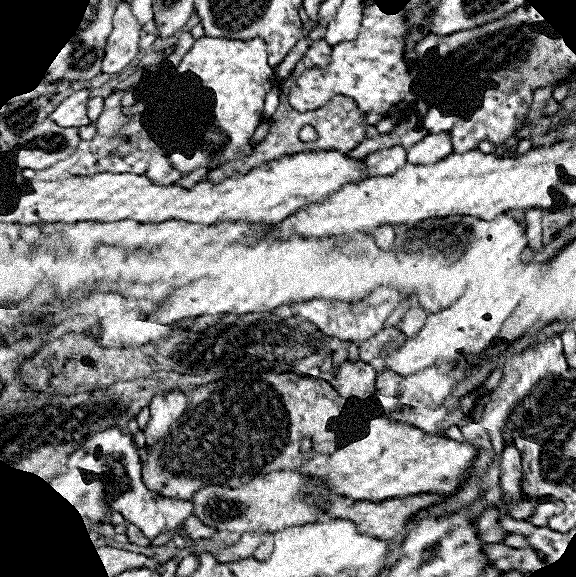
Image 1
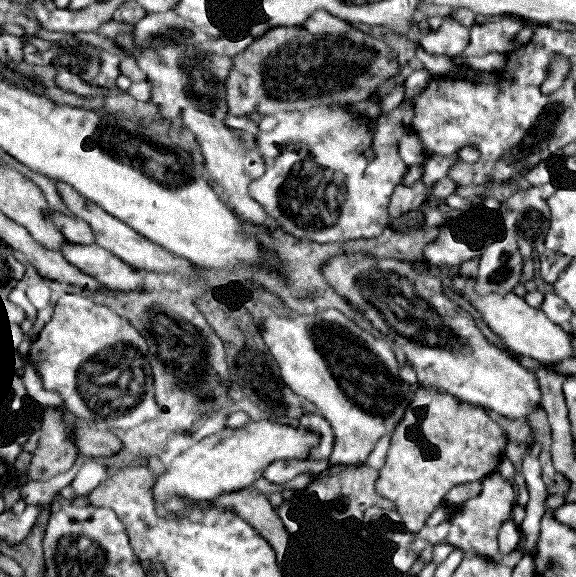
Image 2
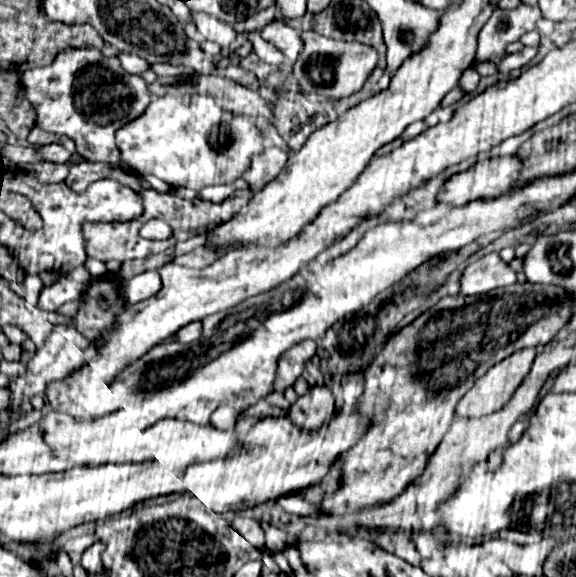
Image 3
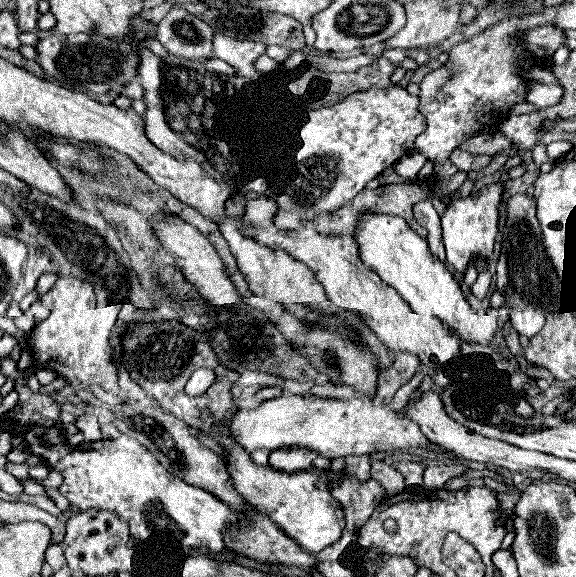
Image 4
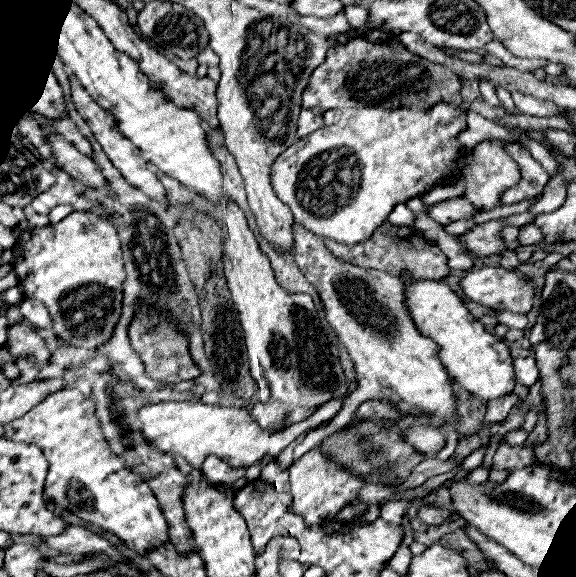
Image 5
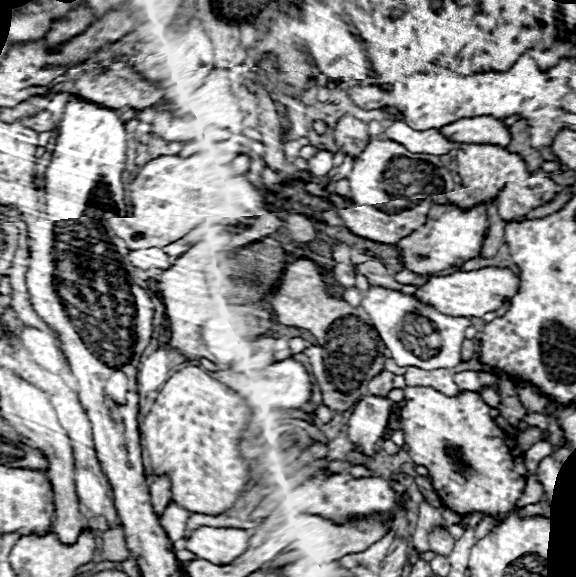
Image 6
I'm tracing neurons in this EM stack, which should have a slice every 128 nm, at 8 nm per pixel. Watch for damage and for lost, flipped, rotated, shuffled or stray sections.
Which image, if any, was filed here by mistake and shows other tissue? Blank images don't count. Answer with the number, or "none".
6

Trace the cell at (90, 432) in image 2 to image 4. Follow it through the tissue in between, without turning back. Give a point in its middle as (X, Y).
(39, 409)

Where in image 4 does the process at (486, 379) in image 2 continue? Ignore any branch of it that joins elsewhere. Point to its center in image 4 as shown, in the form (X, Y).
(362, 302)

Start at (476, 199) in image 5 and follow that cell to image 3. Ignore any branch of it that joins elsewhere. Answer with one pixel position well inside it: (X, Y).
(80, 97)

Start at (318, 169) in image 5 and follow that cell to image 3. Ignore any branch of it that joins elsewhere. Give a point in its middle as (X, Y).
(186, 143)

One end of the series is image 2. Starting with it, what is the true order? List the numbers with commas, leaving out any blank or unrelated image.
2, 5, 4, 1, 3

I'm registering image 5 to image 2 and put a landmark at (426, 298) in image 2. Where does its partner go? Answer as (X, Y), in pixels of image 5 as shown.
(401, 313)

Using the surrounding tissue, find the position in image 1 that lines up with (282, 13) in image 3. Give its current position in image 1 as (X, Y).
(62, 86)

